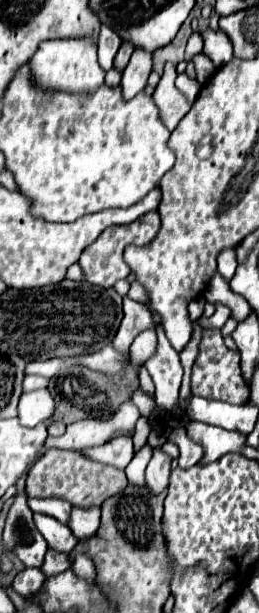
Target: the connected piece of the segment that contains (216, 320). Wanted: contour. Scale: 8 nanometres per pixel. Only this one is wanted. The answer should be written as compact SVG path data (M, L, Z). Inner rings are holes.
M217 304L217 310L215 310L215 314L211 316L211 318L201 318L201 324L203 324L203 328L223 328L223 324L227 322L227 318L229 318L229 308L227 306L221 306L221 304Z

